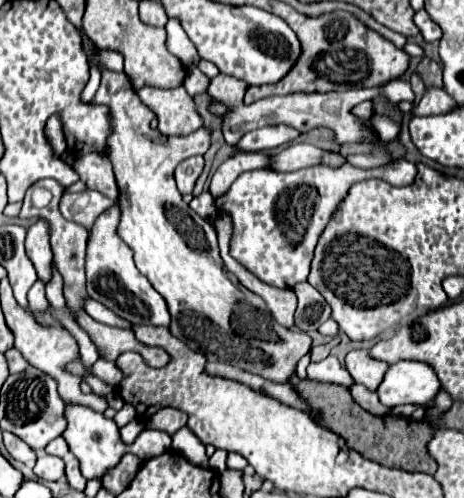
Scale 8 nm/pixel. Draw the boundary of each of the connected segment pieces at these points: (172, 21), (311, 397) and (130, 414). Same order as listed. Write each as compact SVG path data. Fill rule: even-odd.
M169 18L167 26L167 48L171 54L179 56L183 64L187 64L187 68L195 68L199 62L199 54L193 46L193 42L187 38L185 30L181 28L179 18Z
M293 376L291 386L311 402L313 408L319 408L323 418L321 424L325 428L331 428L335 434L339 434L349 448L357 450L363 458L379 462L389 468L399 468L407 472L425 472L433 474L437 470L435 460L427 454L427 440L431 438L431 428L427 428L425 422L415 422L409 418L395 418L395 416L373 416L365 412L359 404L353 404L353 396L347 388L339 384L323 384L313 380L299 380Z
M123 404L123 408L115 414L115 422L117 422L117 426L121 428L121 426L125 426L127 422L131 422L133 418L137 418L137 412L135 412L135 408L133 408L133 404Z

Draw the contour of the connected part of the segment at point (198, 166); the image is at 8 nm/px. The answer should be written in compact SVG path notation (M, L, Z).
M191 156L187 160L183 160L177 168L175 168L175 180L177 180L177 188L181 194L189 194L193 192L193 186L197 182L197 178L203 172L203 156Z

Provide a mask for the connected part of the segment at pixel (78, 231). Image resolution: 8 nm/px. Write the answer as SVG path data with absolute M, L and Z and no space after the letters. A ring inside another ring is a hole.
M51 178L39 180L37 184L33 184L33 186L27 190L27 194L25 194L23 208L21 208L21 214L19 214L19 216L21 216L21 218L37 216L37 218L45 218L45 220L49 222L49 226L51 226L53 260L55 260L55 264L57 264L57 268L59 268L59 272L61 272L61 276L63 276L63 282L65 282L63 294L65 294L65 298L67 298L67 306L69 306L71 310L79 312L79 310L83 310L85 300L89 300L87 290L85 290L85 286L87 286L87 278L85 278L85 242L87 242L87 232L85 232L79 224L67 222L67 220L61 216L61 212L59 212L59 196L61 196L61 194L53 194L53 200L51 200L45 208L35 208L35 206L31 204L31 192L33 192L35 188L45 188L45 190L49 190L49 192L53 194L53 192L63 192L63 186L61 186L59 182L55 182L55 180L51 180Z

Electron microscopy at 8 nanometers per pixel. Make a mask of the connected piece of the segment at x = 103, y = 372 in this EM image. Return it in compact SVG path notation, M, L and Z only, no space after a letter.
M97 360L95 366L91 368L91 372L95 376L99 376L105 384L109 384L113 390L119 388L119 384L123 382L123 372L119 370L119 366L115 362L109 362L109 360Z

